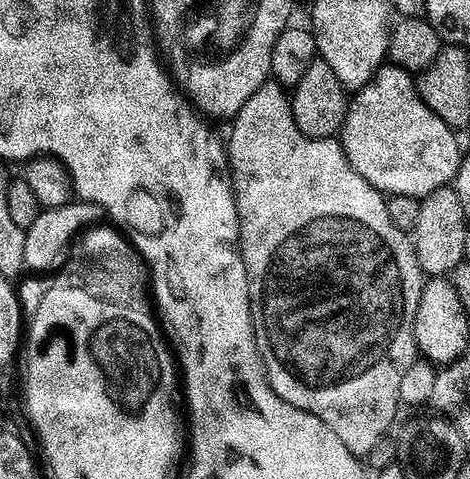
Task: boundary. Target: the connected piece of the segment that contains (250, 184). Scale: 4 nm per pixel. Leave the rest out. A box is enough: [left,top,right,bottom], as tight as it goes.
[228,79,424,459]

